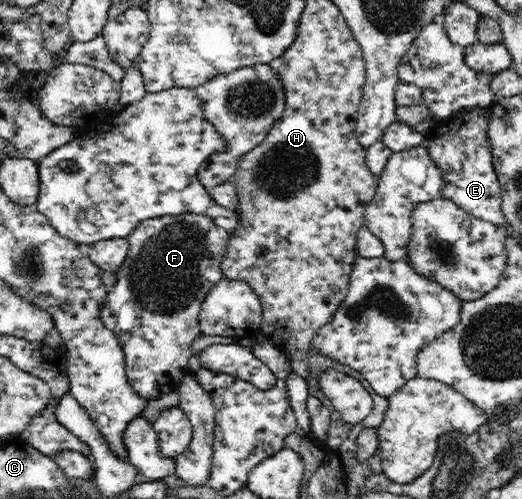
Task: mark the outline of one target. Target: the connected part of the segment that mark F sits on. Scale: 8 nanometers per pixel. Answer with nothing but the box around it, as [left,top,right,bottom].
[100,214,230,401]

